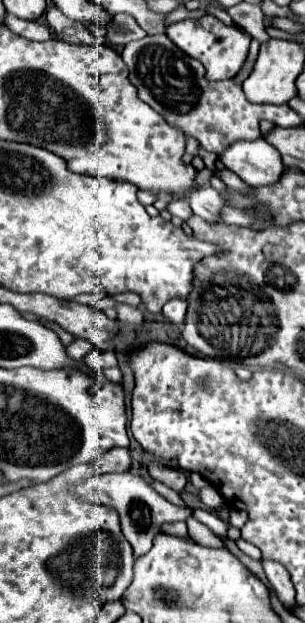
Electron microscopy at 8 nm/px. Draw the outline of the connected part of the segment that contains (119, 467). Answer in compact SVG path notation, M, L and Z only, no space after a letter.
M112 448L94 462L98 462L98 472L128 472L132 468L130 448Z

